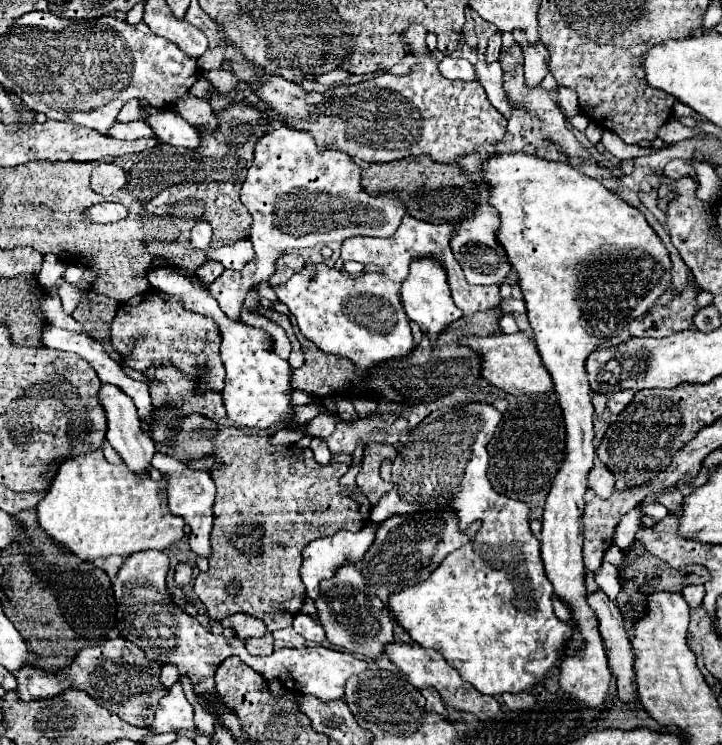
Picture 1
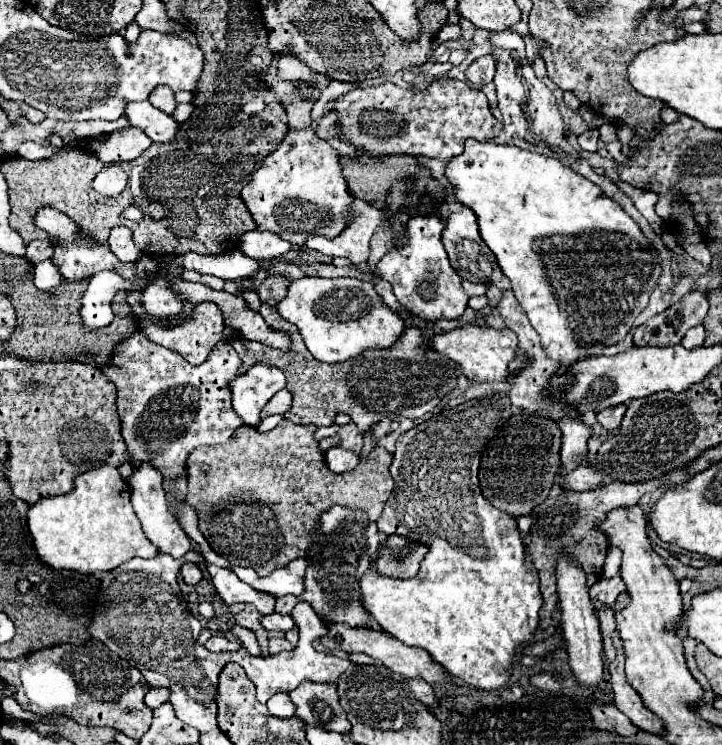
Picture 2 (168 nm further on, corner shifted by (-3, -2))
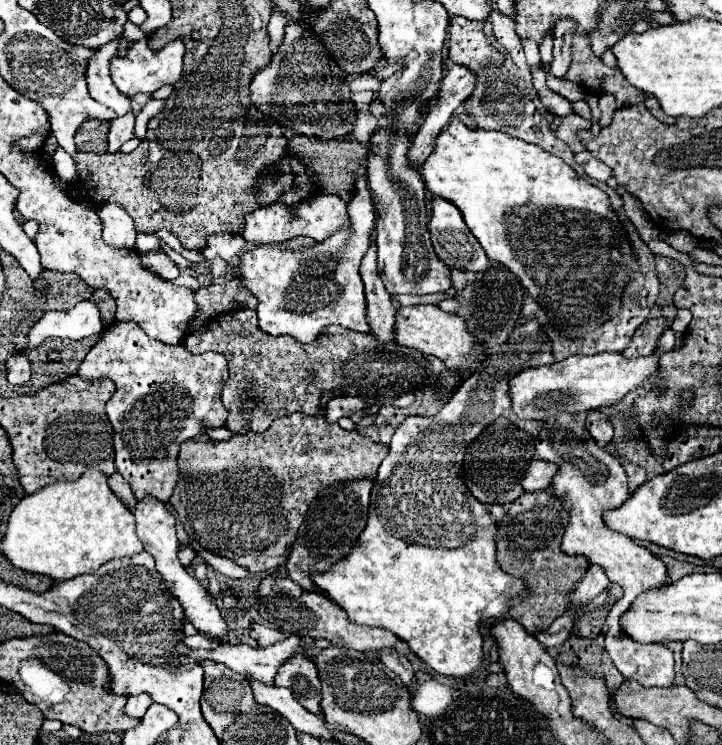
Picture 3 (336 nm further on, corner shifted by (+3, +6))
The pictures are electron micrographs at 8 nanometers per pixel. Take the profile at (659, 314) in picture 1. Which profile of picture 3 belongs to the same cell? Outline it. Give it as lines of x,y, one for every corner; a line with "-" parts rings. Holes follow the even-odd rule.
666,316
650,318
642,326
636,328
630,346
622,352
624,356
648,356
656,348
656,340
672,326
672,322

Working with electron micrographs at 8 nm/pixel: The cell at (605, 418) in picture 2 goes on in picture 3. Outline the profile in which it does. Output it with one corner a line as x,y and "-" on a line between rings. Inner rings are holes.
592,410
588,412
588,418
586,418
586,430
590,432
590,436
596,440
596,444
600,446
606,446
612,436
614,436
614,428
612,428
612,422
610,418
600,412
600,410

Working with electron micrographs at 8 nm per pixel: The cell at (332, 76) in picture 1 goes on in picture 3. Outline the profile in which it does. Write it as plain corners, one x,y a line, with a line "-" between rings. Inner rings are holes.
272,12
272,18
268,22
268,34
274,48
280,48
284,44
284,28
286,28
286,16
282,12

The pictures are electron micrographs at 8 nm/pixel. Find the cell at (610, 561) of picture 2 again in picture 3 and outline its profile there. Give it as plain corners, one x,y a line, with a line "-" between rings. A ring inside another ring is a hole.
594,564
588,568
588,572
584,574
582,582
576,584
572,596
570,596
570,602
572,604
584,604
584,602
590,602
592,598
596,598
606,586
610,584
610,580
606,578
604,574
604,568

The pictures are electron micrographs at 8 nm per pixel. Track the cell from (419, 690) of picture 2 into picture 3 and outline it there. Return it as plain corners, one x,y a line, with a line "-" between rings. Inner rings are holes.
384,650
380,652
380,660
392,670
396,672
396,676
400,676
400,680
410,686
414,682
414,670
412,670
412,664
406,656
398,654
396,650

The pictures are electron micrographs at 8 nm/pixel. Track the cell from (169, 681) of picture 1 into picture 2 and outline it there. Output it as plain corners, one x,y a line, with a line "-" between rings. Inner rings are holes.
154,688
154,690
150,690
146,696
144,696
144,702
146,702
146,706
148,708
158,708
160,704
164,704
166,700
168,700
168,696
170,696
170,690
166,690
166,688

